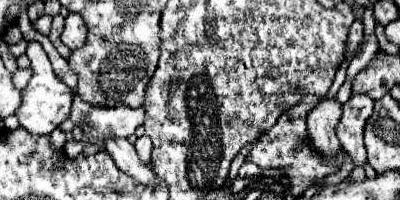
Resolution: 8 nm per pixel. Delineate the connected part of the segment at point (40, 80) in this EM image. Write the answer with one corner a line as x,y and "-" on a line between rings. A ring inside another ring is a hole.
28,42
28,50
26,56
32,62
32,70
34,76
28,82
28,86
22,90
22,104
16,110
16,118
20,122
22,128
26,128
30,134
38,134
38,136
46,136
50,134
54,128
58,128
70,114
70,104
72,104
72,90
58,80
58,76
52,70
52,64
42,48
42,44
38,42

